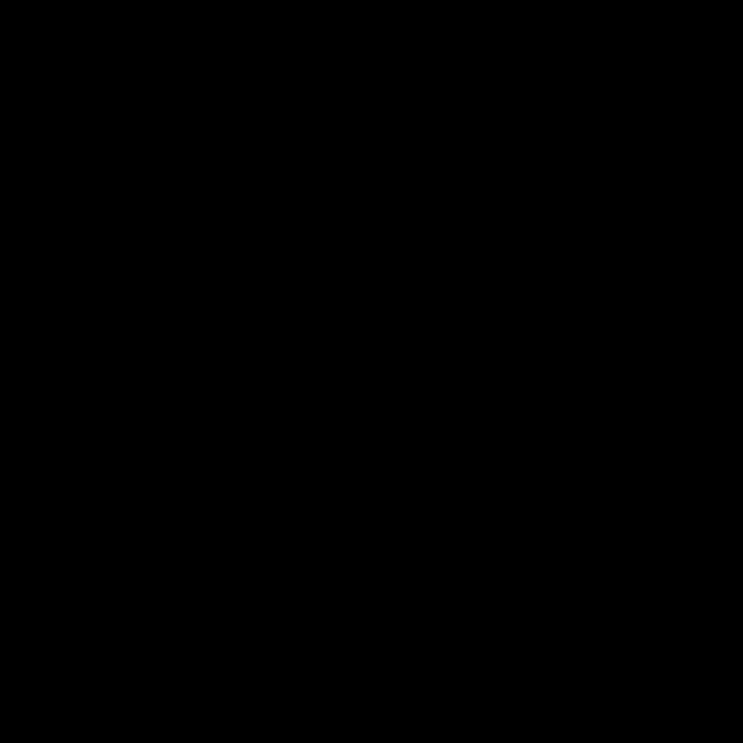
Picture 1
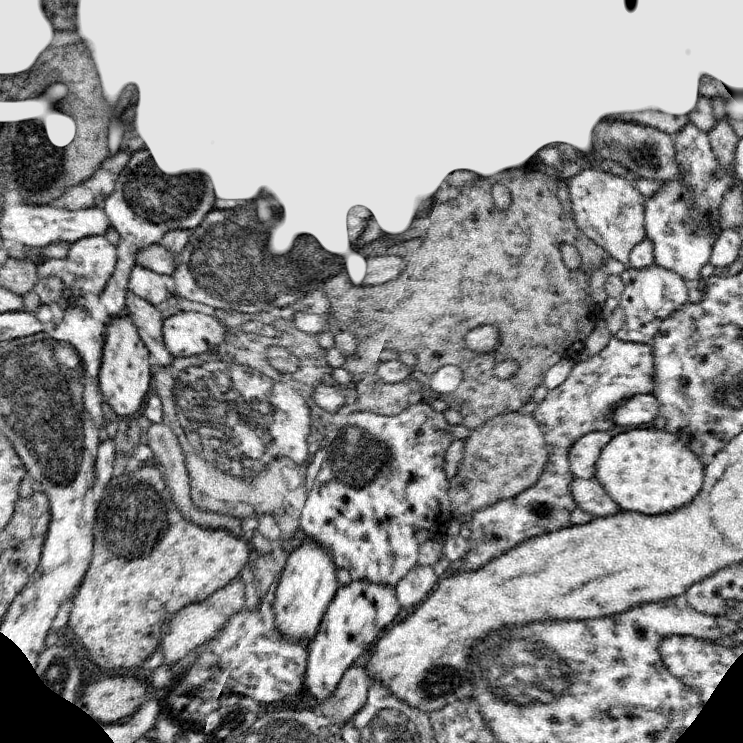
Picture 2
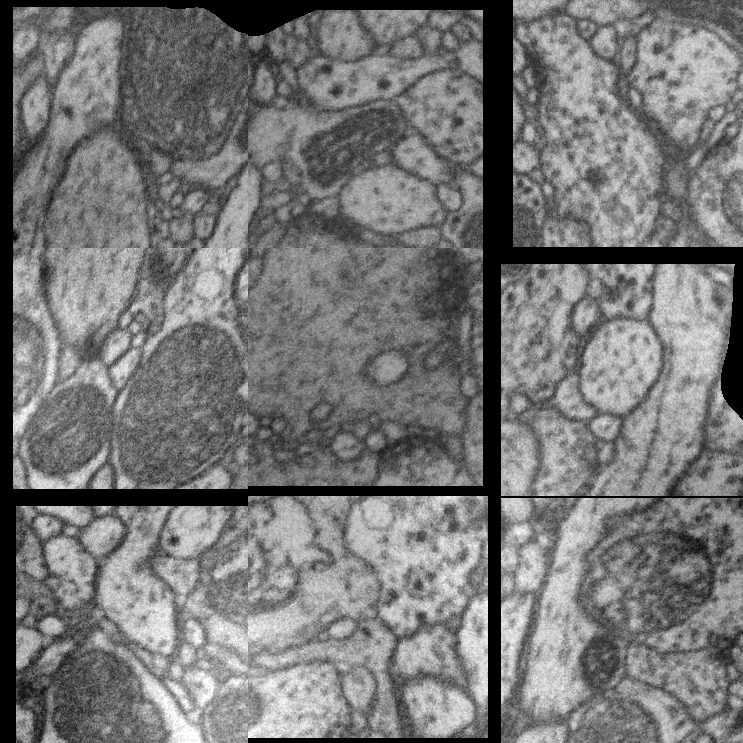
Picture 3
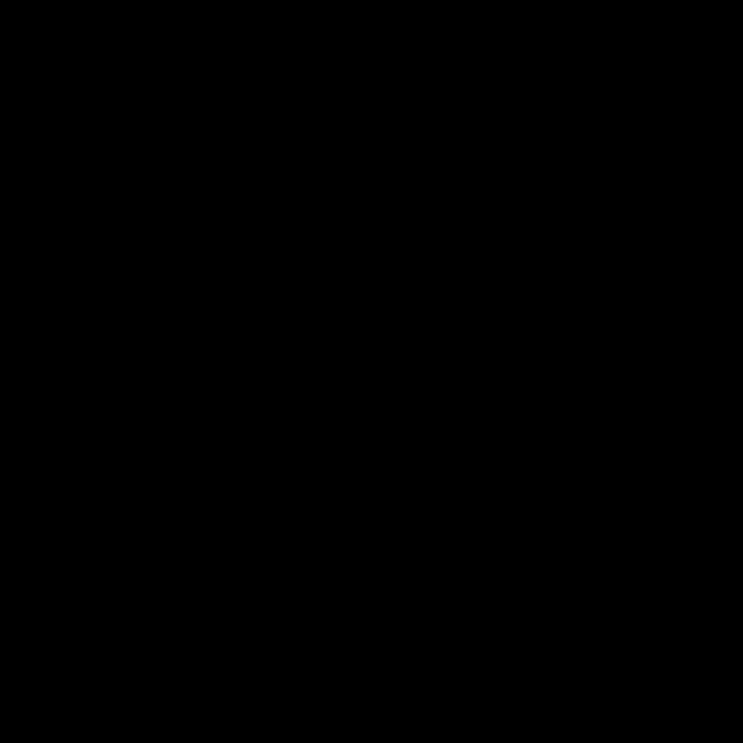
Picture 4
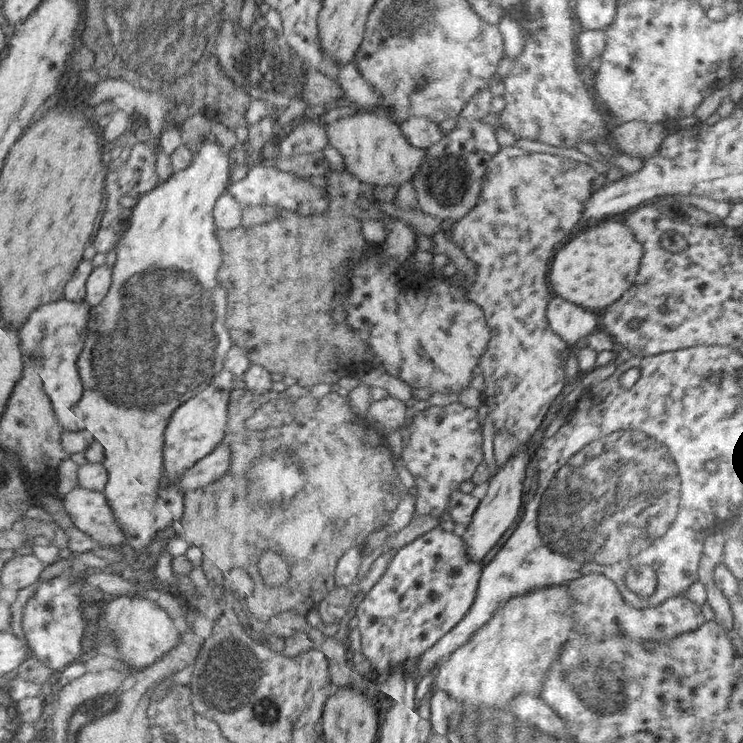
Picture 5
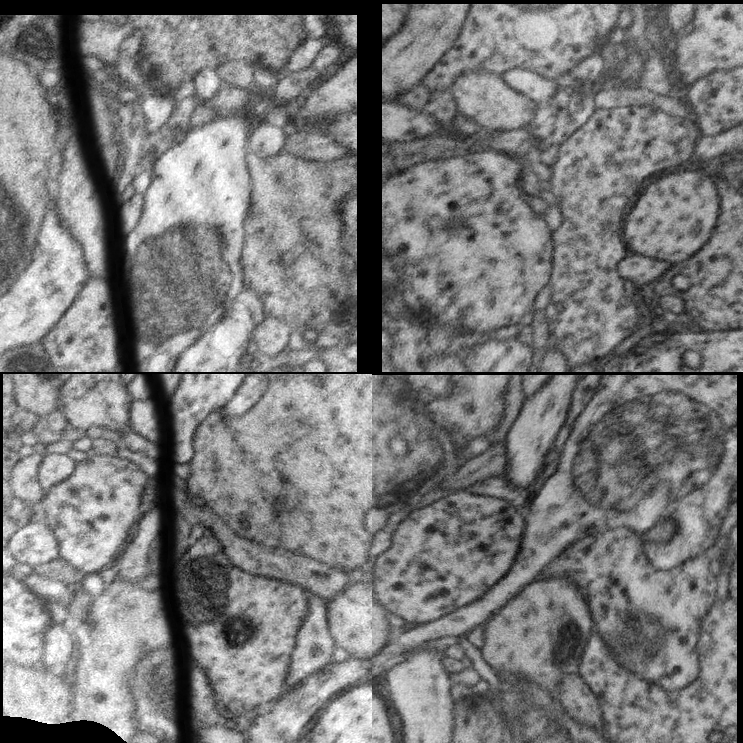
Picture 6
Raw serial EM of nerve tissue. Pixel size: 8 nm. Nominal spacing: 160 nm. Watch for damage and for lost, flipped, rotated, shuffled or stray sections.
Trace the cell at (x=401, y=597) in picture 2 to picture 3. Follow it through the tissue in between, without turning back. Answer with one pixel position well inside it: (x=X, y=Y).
(x=530, y=576)

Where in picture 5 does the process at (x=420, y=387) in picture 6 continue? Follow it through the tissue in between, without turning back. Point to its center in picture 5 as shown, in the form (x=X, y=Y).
(x=393, y=414)

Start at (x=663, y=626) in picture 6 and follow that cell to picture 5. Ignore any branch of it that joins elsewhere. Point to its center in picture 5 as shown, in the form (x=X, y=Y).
(x=602, y=612)

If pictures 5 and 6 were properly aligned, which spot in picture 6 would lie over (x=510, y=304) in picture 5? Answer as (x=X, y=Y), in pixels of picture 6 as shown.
(x=580, y=247)

